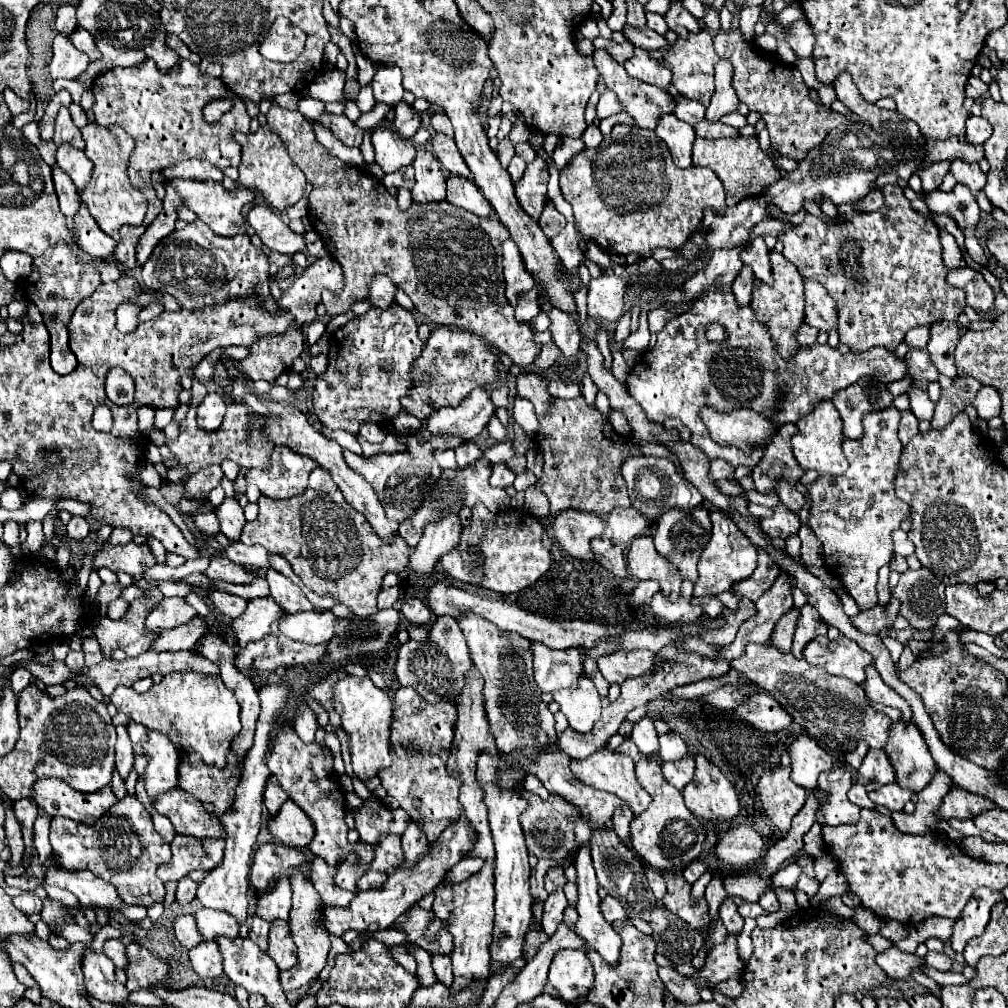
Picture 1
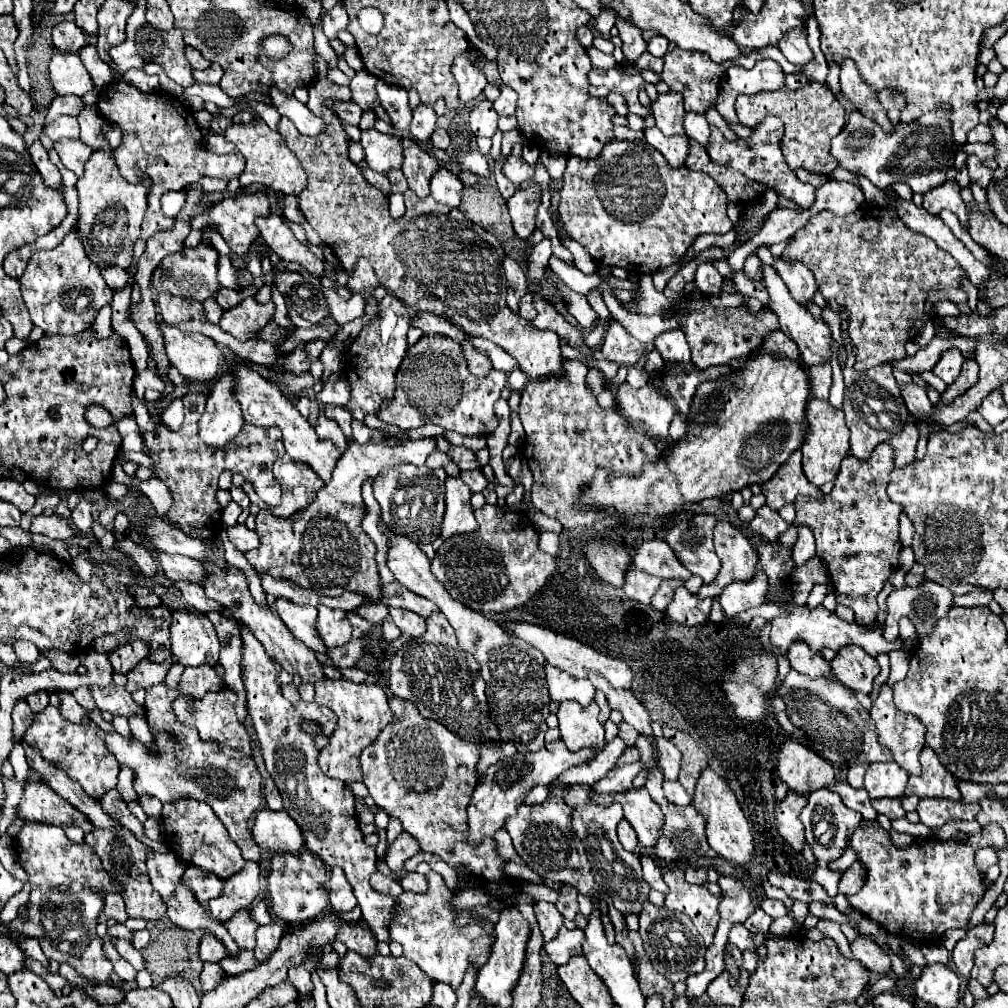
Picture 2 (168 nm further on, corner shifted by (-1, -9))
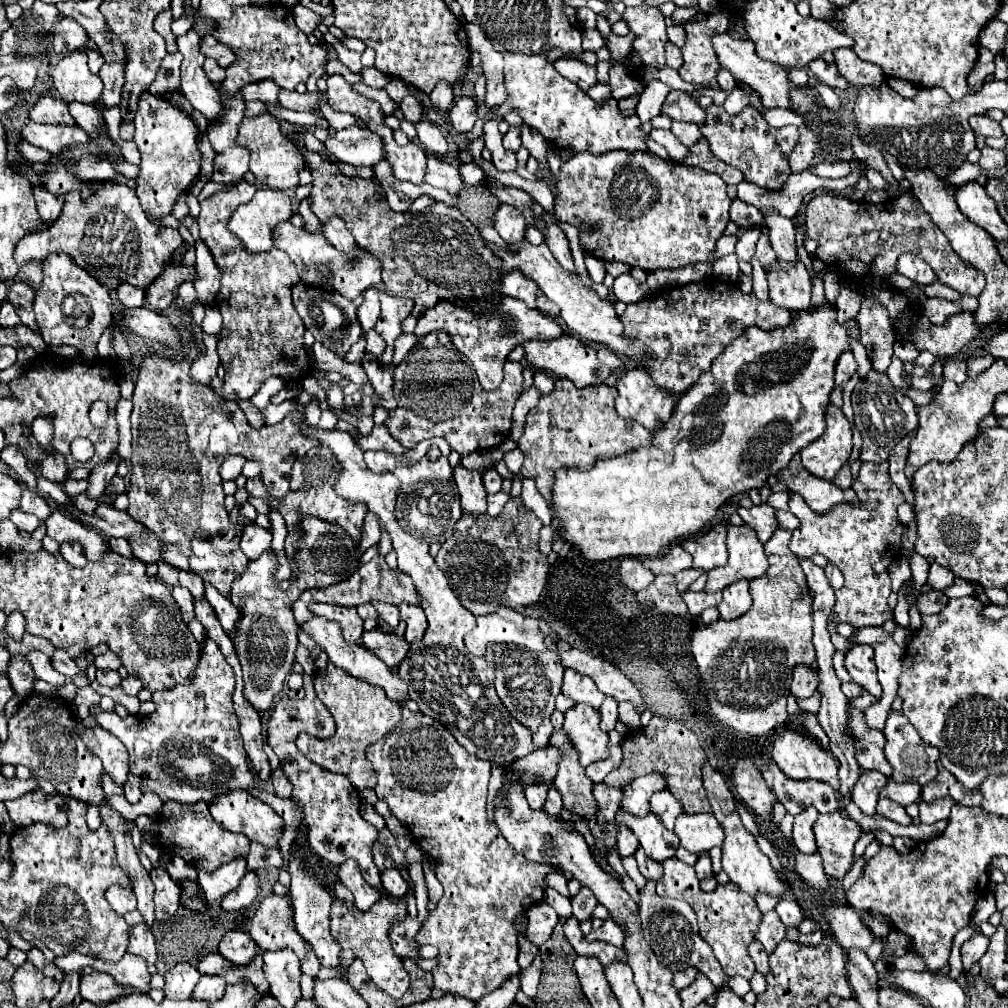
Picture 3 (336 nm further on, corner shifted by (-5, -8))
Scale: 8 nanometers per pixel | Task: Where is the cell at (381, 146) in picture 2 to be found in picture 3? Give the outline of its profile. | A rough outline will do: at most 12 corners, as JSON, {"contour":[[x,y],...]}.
{"contour":[[340,129],[326,147],[340,163],[374,167],[386,159],[382,137]]}

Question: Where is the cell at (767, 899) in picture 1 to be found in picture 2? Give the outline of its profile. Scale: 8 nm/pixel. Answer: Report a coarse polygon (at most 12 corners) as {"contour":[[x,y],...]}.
{"contour":[[766,898],[762,910],[772,918],[788,914],[784,902]]}

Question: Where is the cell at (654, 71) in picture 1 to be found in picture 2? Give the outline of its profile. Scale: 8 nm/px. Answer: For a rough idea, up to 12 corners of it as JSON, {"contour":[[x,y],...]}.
{"contour":[[676,92],[652,102],[656,126],[684,136],[684,108]]}

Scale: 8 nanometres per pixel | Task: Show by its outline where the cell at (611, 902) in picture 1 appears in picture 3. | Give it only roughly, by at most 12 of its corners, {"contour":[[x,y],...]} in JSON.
{"contour":[[608,917],[600,929],[588,935],[588,941],[604,941],[620,947],[622,929]]}

